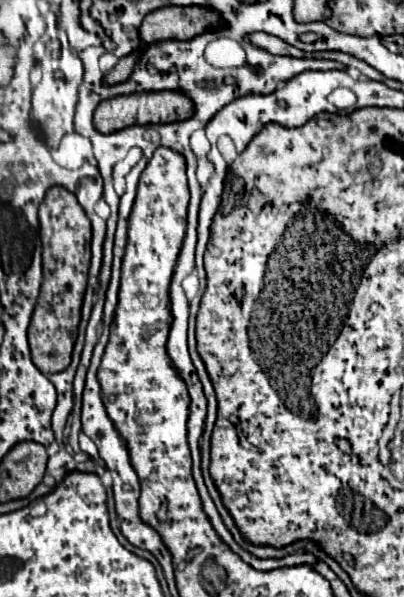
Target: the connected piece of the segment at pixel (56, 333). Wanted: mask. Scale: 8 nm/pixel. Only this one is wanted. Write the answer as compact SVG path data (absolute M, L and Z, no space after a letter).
M60 185L50 187L40 205L44 281L28 329L32 361L44 375L64 371L70 365L76 327L80 321L82 297L86 291L86 277L90 265L90 237L92 227L84 209L76 201L76 195Z

